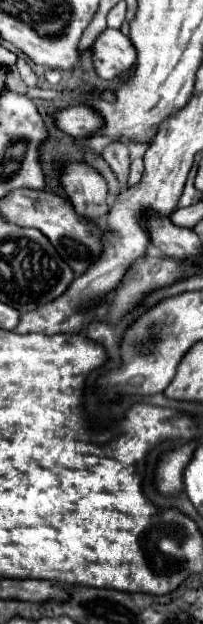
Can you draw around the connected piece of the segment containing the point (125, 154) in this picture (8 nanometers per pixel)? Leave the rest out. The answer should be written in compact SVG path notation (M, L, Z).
M122 139L120 143L108 145L108 149L104 149L102 157L110 165L110 169L116 173L120 185L128 187L128 173L130 173L130 164L132 161L131 155L132 153L136 153L139 156L144 156L147 149L147 144L134 144L126 141L126 139Z

